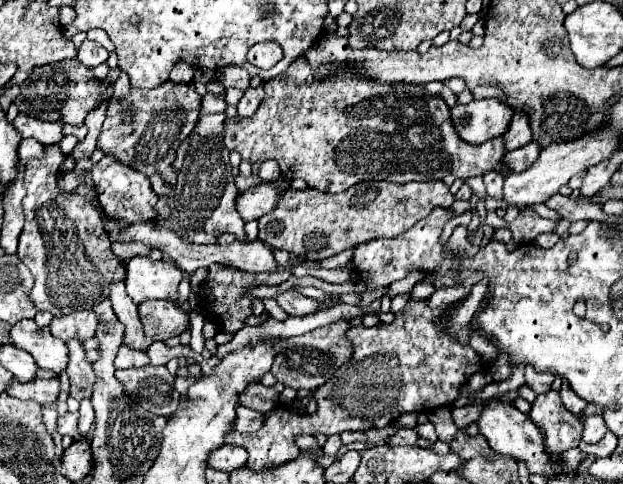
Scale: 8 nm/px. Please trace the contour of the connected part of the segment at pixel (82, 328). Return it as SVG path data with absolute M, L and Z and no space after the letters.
M74 310L66 316L54 318L50 322L50 332L64 342L70 338L86 340L86 338L94 336L96 326L98 326L98 318L96 318L94 310Z

